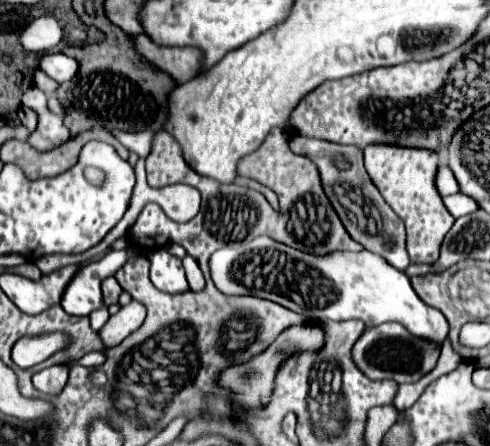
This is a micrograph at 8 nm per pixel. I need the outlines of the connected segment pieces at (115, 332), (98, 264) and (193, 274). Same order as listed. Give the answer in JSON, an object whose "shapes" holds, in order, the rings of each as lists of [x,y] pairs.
{"shapes":[[[[132,300],[130,304],[120,308],[118,314],[110,316],[106,326],[100,330],[102,342],[108,348],[120,344],[128,334],[132,334],[136,328],[140,328],[144,318],[146,318],[146,308],[138,300]]],[[[132,248],[112,250],[102,260],[90,262],[78,270],[72,282],[66,286],[68,290],[62,296],[62,308],[72,316],[88,316],[90,312],[104,306],[104,296],[100,288],[100,278],[110,276],[118,271],[128,259],[138,252]]],[[[184,256],[182,262],[184,262],[184,270],[186,270],[190,290],[202,290],[204,288],[204,276],[202,276],[198,262],[192,256]]]]}

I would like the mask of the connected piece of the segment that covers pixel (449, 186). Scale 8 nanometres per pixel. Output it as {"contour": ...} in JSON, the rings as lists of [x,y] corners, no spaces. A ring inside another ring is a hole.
{"contour":[[[440,166],[438,168],[438,174],[436,174],[436,186],[438,186],[438,192],[442,196],[450,196],[450,194],[456,194],[460,192],[460,184],[456,182],[452,170],[448,166]]]}

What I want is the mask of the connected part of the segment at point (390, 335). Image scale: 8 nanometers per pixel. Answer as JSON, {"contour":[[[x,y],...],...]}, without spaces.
{"contour":[[[386,322],[374,328],[368,328],[356,346],[352,348],[352,358],[356,366],[372,380],[382,380],[382,378],[392,378],[398,384],[406,382],[418,382],[422,376],[426,376],[438,362],[440,356],[440,344],[412,336],[406,332],[402,324],[396,322]]]}

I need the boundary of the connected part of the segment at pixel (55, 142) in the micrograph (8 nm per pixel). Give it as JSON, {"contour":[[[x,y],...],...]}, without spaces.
{"contour":[[[48,106],[40,108],[40,116],[38,118],[40,118],[38,120],[38,128],[28,138],[28,142],[34,148],[46,152],[50,148],[56,148],[56,146],[64,144],[70,138],[68,128],[64,126],[64,118],[54,114],[52,110],[48,110]]]}

